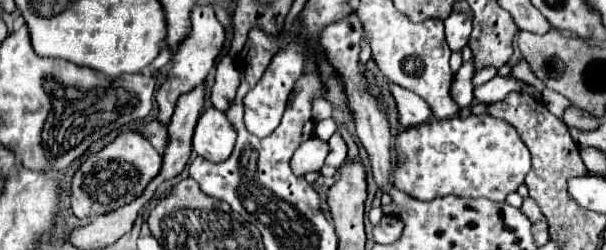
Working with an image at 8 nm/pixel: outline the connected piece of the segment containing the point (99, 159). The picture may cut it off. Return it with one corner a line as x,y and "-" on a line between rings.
140,132
120,134
112,144
108,144
98,154
90,156
72,180
72,212
78,218
108,214
142,194
146,184
160,172
162,156
152,148
152,144
142,138

